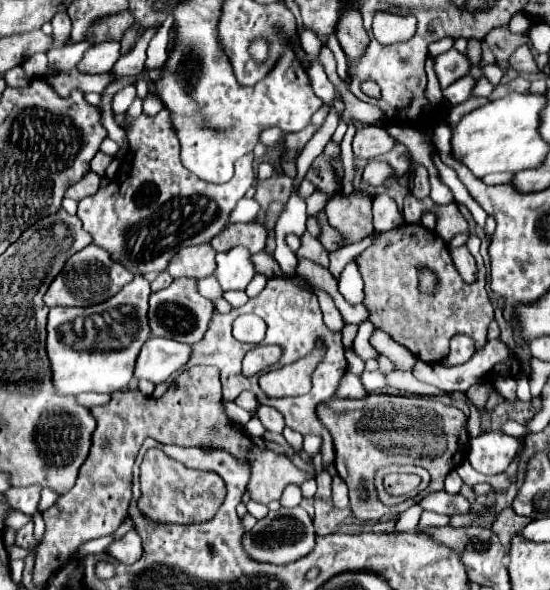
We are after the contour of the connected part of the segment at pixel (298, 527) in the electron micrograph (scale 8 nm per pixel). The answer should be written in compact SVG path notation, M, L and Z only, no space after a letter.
M279 508L277 512L269 512L263 520L257 522L257 526L245 534L245 550L251 558L259 562L271 562L271 564L289 564L293 560L299 560L301 556L309 554L309 550L315 544L315 530L313 522L307 516L307 512L297 508Z

